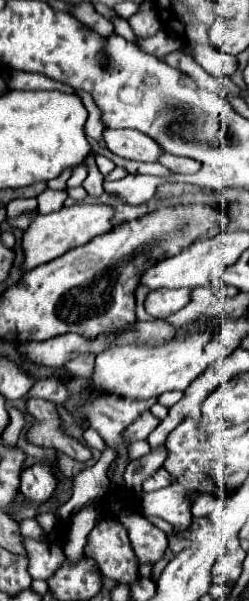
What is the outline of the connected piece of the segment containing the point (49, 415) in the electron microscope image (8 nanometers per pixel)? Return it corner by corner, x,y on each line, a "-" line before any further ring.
29,399
27,401
27,411
35,417
37,425
29,431
29,441
41,447
53,447
57,451
67,453
69,457
77,461
89,461
91,459
91,449
75,443
69,439
61,429
59,429
59,417
55,411
55,405
51,401
37,401

